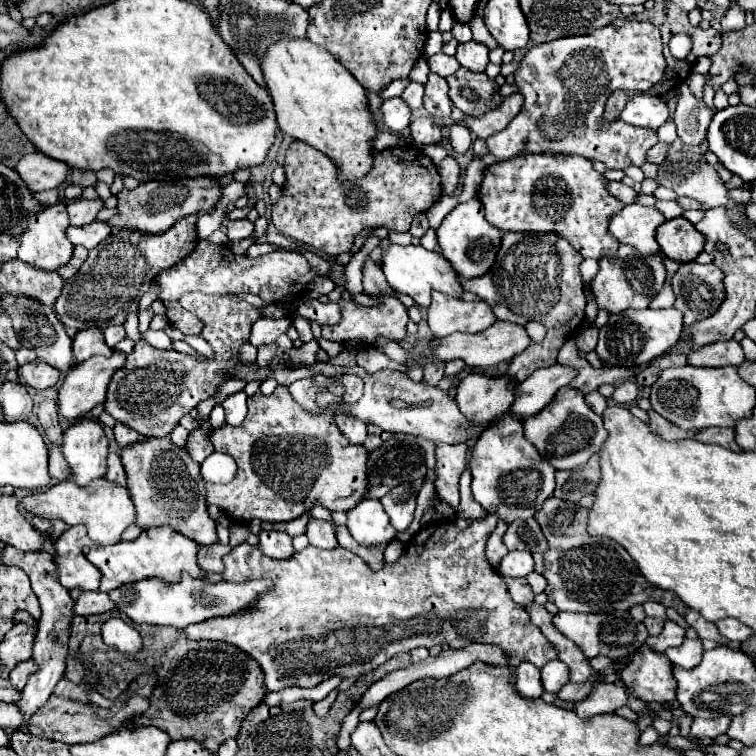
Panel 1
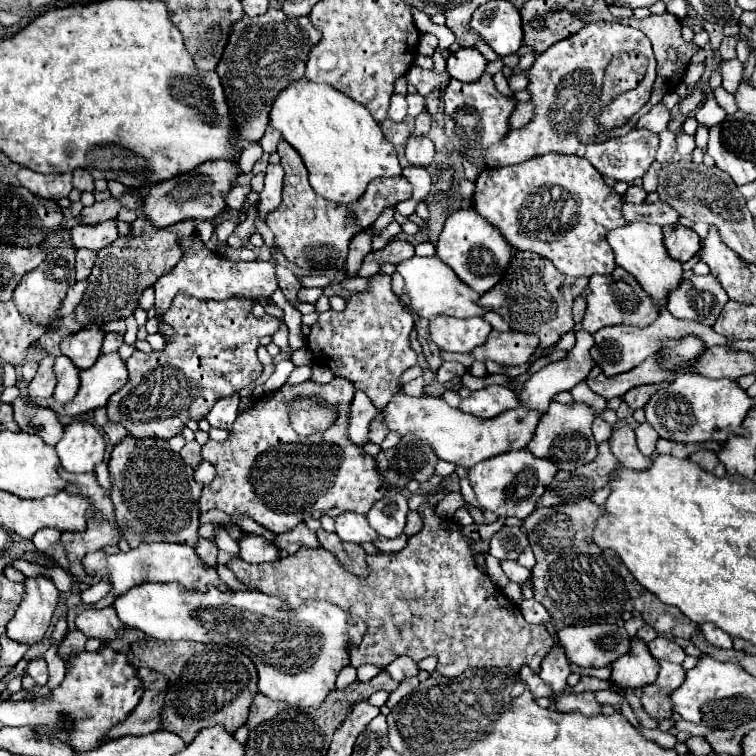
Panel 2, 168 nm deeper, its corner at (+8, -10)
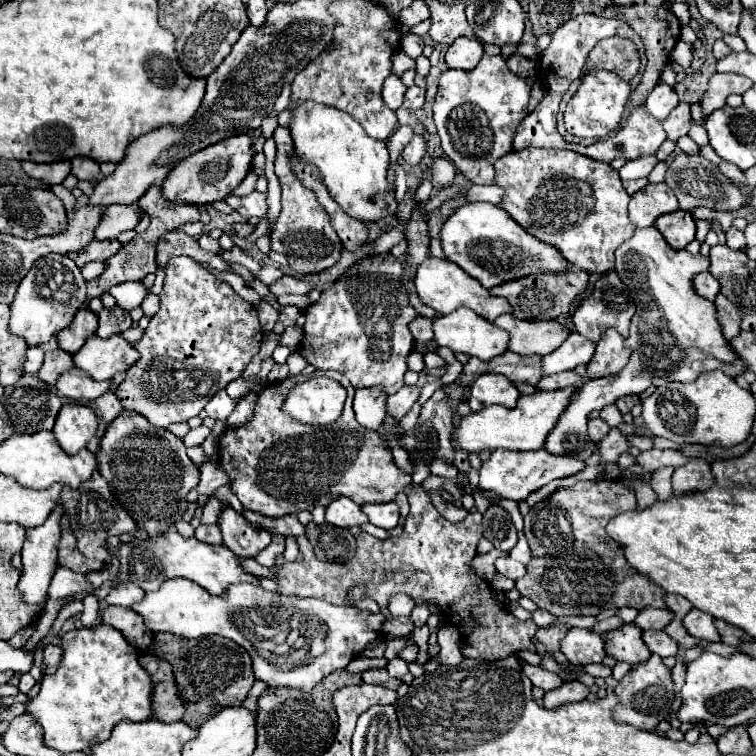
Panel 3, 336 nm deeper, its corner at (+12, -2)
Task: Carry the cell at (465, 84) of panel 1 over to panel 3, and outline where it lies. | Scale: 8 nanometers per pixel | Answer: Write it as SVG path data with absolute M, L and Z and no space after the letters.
M484 55L472 71L448 69L440 75L434 123L442 139L442 151L466 179L472 183L492 183L494 161L512 149L512 135L528 115L528 97L530 87L508 71L502 55Z

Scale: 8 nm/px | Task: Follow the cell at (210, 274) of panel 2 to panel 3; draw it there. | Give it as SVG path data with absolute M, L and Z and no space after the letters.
M178 229L174 231L166 231L160 239L158 239L158 247L156 247L156 263L166 269L168 261L172 257L178 257L178 255L188 255L188 257L194 257L196 261L200 263L206 263L210 265L212 269L216 271L222 271L222 273L232 273L232 267L230 263L226 263L220 255L214 255L214 253L208 253L204 251L198 241Z

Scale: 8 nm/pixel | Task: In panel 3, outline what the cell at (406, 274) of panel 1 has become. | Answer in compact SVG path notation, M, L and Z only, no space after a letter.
M426 257L424 263L418 265L416 277L414 277L414 287L420 297L420 301L428 307L432 307L436 313L444 315L450 313L458 307L468 307L482 315L484 319L492 321L498 315L510 313L512 307L508 307L508 301L504 297L492 297L476 279L472 279L468 273L464 273L456 263L448 259L436 259L436 257Z

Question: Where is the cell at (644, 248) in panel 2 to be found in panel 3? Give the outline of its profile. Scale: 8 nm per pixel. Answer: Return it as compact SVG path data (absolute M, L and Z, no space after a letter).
M656 227L636 229L634 235L616 249L616 271L636 303L636 315L632 317L628 335L632 355L620 373L592 379L570 397L566 411L546 437L544 449L548 453L586 461L596 447L588 435L588 415L594 409L614 403L618 397L632 393L640 395L650 385L662 385L668 381L692 381L706 371L720 369L730 377L744 371L744 363L720 335L714 303L708 303L694 293L692 277L704 269L708 269L708 259L672 249Z

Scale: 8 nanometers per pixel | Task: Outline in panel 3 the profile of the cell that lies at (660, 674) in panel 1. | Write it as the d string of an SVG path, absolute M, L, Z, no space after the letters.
M634 623L604 633L604 641L606 641L606 655L614 657L616 661L626 661L634 665L650 659L650 651L642 643L642 631Z

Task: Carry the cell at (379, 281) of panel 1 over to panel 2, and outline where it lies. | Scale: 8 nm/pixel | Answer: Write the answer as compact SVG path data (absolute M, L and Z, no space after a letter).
M372 229L368 231L360 231L352 237L352 243L350 243L350 253L348 253L348 261L346 261L346 269L348 269L348 275L356 275L356 271L360 269L364 257L372 251Z

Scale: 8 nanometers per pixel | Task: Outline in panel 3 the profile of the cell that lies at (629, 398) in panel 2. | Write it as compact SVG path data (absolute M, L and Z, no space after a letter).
M648 389L646 393L642 393L642 395L626 395L626 397L620 397L618 401L616 401L616 405L618 405L618 409L622 411L622 413L628 413L636 403L640 403L644 397L648 397L652 393L652 389Z

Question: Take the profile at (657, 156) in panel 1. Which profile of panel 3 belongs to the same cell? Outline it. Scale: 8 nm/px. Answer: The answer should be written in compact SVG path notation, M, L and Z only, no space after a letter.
M680 103L680 105L668 115L668 119L662 121L664 131L666 131L666 137L668 137L670 141L676 141L678 137L686 135L690 123L692 123L692 117L690 117L690 105L688 105L688 103Z

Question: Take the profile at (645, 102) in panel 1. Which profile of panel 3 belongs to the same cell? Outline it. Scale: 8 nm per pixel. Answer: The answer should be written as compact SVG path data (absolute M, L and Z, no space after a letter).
M660 81L654 91L648 95L644 107L650 115L654 115L656 119L666 119L670 115L670 111L678 105L678 95L672 87L668 87L664 81Z

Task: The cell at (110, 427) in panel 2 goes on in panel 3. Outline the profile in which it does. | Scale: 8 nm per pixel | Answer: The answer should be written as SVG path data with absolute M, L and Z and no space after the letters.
M106 393L106 395L98 397L94 401L94 407L96 407L96 411L98 411L98 415L102 417L104 423L112 423L122 411L122 405L120 405L120 401L114 393Z

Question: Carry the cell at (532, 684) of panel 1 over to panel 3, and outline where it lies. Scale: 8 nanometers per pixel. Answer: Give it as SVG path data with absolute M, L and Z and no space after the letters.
M520 659L520 663L522 663L522 671L524 671L526 677L532 681L534 687L540 687L540 689L544 689L544 691L550 691L550 689L556 689L556 687L562 685L562 679L560 679L558 675L554 675L554 673L550 673L550 671L546 671L546 669L542 669L540 665L530 665L530 663L526 663L524 659Z

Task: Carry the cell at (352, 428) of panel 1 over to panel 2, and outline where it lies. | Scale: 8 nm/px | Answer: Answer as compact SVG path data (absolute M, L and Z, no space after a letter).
M356 391L354 401L350 405L350 439L356 445L366 445L368 443L368 431L370 423L376 417L378 409L372 405L368 395L362 391Z

